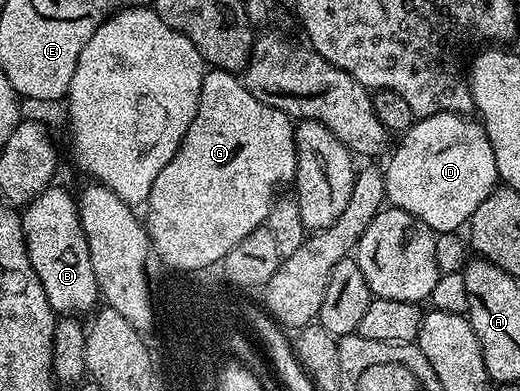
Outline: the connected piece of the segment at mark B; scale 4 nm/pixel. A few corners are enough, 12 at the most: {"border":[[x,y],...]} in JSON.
{"border":[[74,192],[20,212],[29,260],[61,317],[98,306]]}

